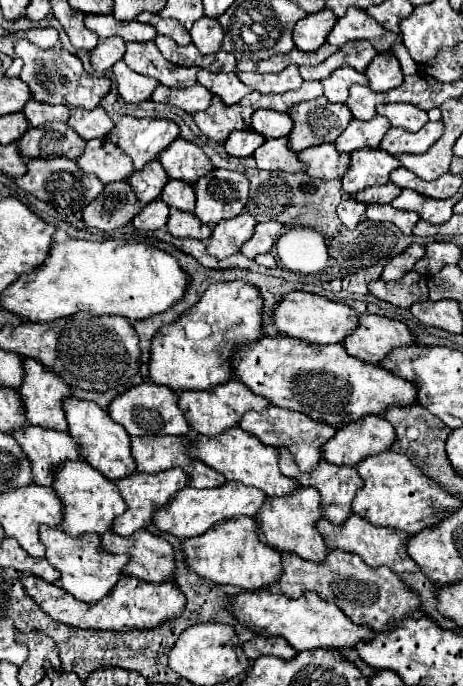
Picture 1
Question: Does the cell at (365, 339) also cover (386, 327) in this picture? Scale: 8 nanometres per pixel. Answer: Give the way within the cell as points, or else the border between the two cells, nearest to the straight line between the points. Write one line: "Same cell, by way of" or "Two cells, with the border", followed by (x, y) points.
Same cell, by way of (375, 332)

